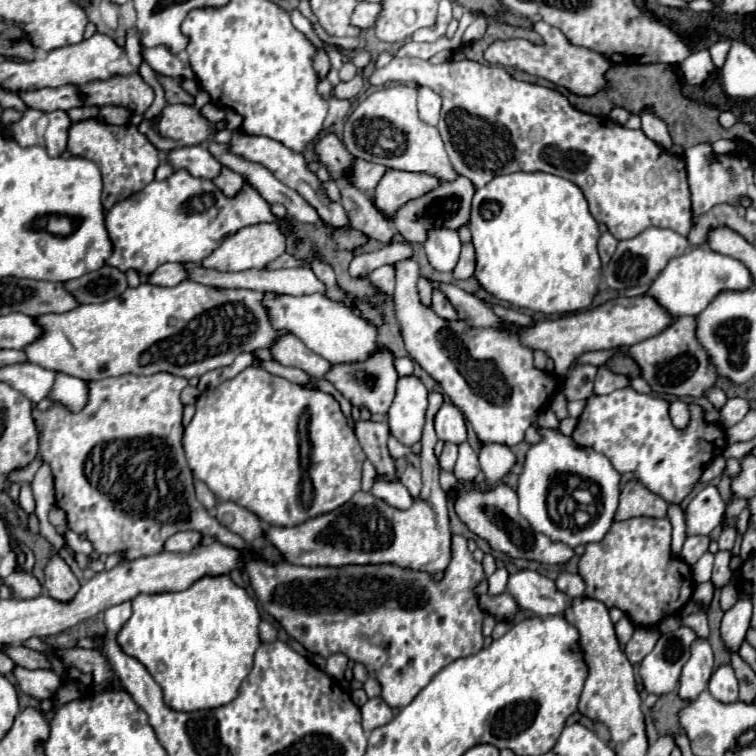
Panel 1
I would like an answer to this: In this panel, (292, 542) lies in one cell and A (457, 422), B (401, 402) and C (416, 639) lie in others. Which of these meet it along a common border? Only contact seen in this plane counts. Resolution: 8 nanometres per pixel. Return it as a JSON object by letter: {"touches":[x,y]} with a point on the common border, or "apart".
{"A":{"touches":[434,419]},"B":{"touches":[424,415]},"C":{"touches":[383,563]}}

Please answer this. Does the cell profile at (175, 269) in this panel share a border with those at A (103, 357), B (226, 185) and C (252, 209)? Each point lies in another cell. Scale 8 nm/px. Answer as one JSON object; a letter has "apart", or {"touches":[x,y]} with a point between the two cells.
{"A":{"touches":[164,286]},"B":"apart","C":{"touches":[163,263]}}

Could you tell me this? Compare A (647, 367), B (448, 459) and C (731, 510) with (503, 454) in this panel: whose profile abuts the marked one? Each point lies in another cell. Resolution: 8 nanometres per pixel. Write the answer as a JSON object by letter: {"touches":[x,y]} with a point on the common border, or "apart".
{"A":"apart","B":"apart","C":"apart"}

